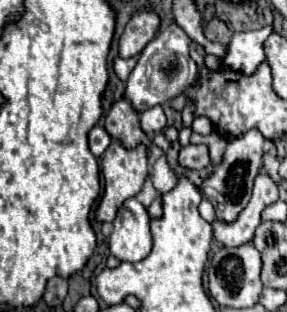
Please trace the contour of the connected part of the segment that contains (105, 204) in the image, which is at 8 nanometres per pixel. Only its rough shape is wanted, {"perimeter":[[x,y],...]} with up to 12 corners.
{"perimeter":[[113,141],[101,157],[99,221],[113,221],[149,175],[147,147]]}

